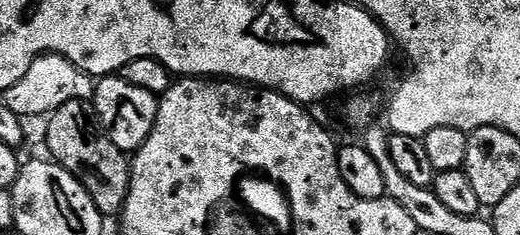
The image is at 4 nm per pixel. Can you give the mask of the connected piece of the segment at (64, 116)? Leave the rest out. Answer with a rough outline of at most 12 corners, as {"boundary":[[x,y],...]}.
{"boundary":[[95,106],[52,112],[47,154],[85,187],[101,215],[119,216],[129,156]]}

